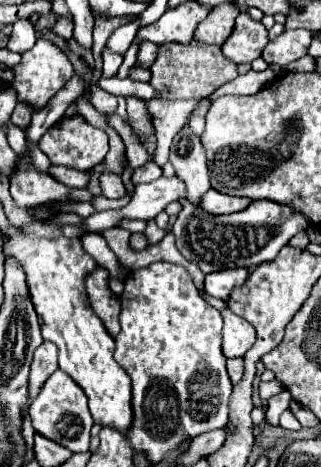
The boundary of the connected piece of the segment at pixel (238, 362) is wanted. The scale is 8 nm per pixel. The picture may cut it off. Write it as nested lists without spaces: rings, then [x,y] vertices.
[[[243,358],[229,360],[227,368],[229,368],[227,372],[229,372],[229,376],[231,376],[231,382],[233,382],[233,384],[239,384],[241,378],[243,378],[243,374],[245,374],[245,360],[243,360]]]

